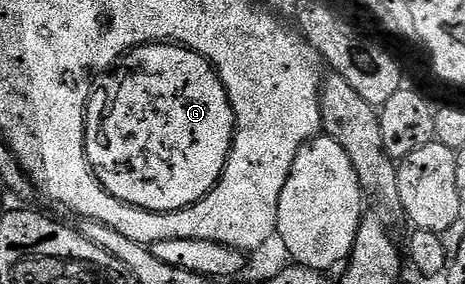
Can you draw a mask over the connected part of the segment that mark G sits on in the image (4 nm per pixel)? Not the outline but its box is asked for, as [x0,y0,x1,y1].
[86,41,236,211]

